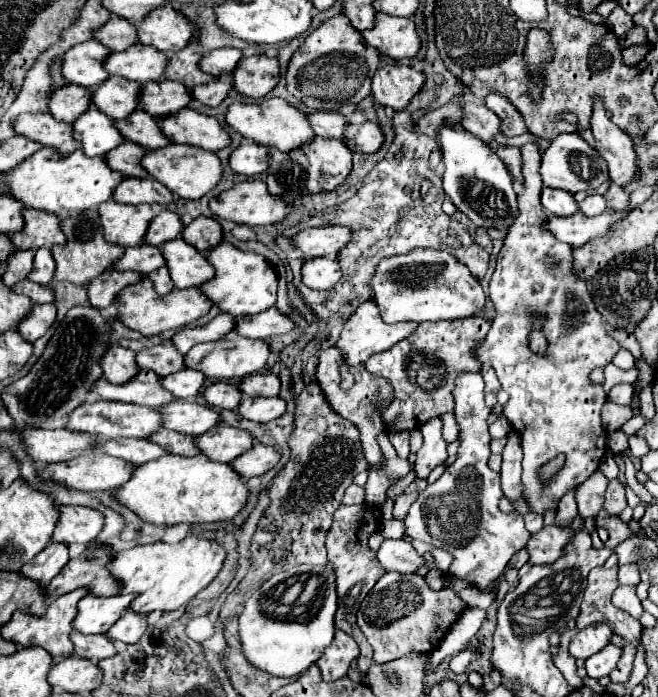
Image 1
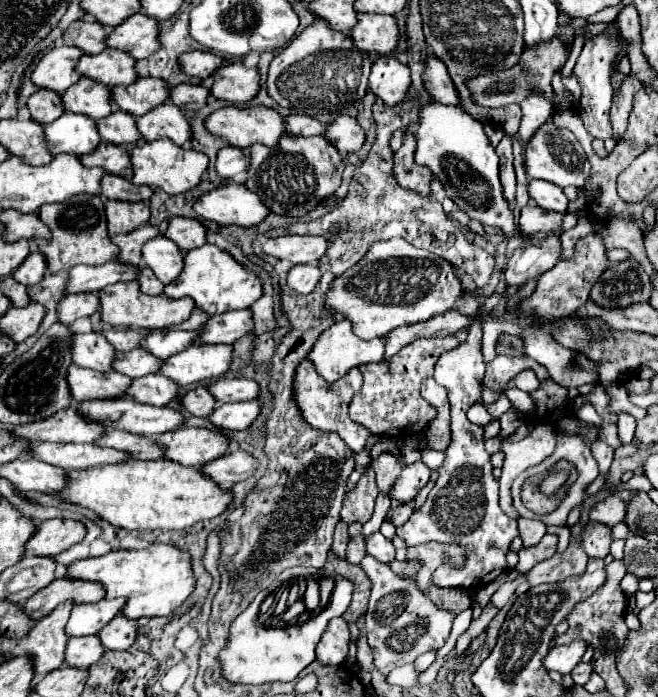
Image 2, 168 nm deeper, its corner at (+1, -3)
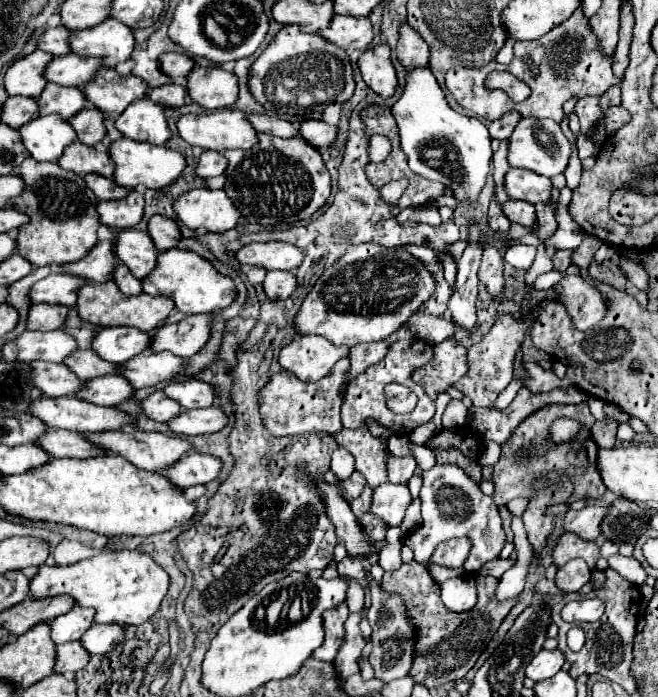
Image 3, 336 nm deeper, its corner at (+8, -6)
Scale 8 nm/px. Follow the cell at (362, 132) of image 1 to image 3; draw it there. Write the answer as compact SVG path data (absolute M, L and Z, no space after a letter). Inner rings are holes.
M309 119L309 121L299 123L299 135L305 137L307 143L311 143L321 153L327 151L335 143L337 131L339 131L337 125L331 125L331 123L325 123L325 121Z

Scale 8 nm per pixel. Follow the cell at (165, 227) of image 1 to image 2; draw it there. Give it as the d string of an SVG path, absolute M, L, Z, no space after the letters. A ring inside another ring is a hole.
M144 224L142 228L136 228L134 232L112 236L112 242L120 248L116 260L122 264L128 264L128 266L140 266L140 250L142 250L144 242L148 242L150 238L154 238L158 234L160 232L156 226Z

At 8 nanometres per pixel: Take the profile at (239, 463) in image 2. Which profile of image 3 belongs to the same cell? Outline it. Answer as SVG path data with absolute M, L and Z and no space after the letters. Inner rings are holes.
M193 451L191 455L187 455L187 459L181 459L179 465L175 465L167 471L161 471L161 473L167 475L171 479L171 483L185 489L185 487L193 487L193 485L211 483L213 479L219 477L221 467L223 467L221 459Z

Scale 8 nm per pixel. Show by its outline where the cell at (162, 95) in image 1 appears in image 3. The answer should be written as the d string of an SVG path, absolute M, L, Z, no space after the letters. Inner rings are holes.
M101 69L101 73L83 87L87 101L105 115L121 115L133 101L147 97L149 85L135 75L117 75L115 69Z

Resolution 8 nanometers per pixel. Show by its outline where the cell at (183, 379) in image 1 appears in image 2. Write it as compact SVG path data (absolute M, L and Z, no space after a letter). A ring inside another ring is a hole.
M156 374L156 376L142 376L132 380L128 396L140 404L156 404L166 406L170 400L178 398L178 384L172 380Z

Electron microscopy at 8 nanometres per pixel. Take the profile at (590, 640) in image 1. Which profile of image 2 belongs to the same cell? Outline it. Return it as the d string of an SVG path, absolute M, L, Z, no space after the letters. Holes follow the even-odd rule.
M576 640L572 644L566 644L566 646L554 646L548 650L548 654L544 656L544 668L548 672L556 670L560 674L570 674L572 668L580 662L582 654L586 652L586 642L582 640Z

